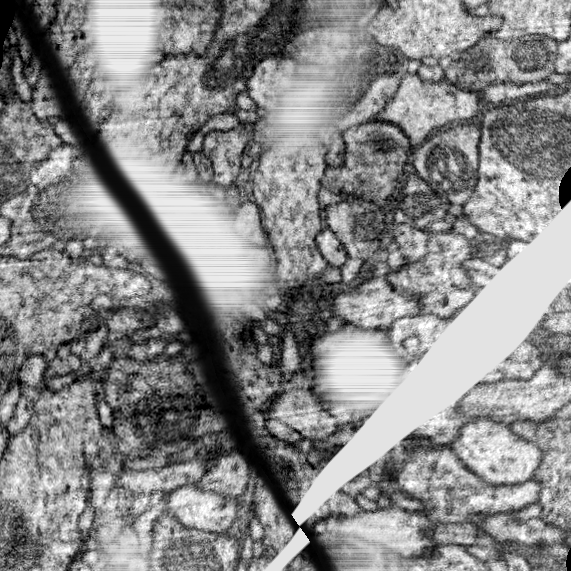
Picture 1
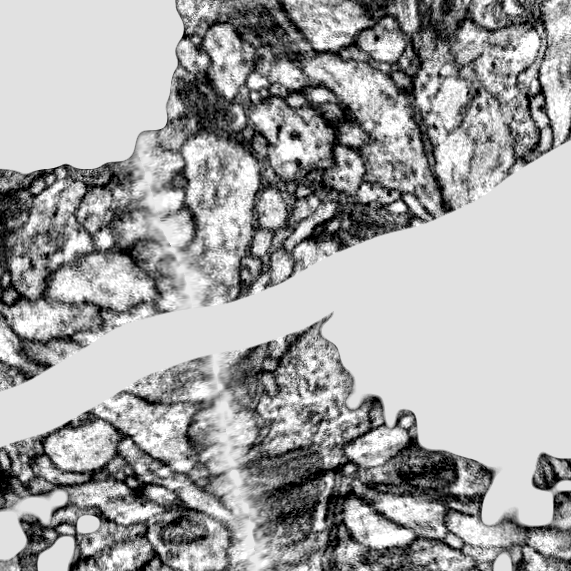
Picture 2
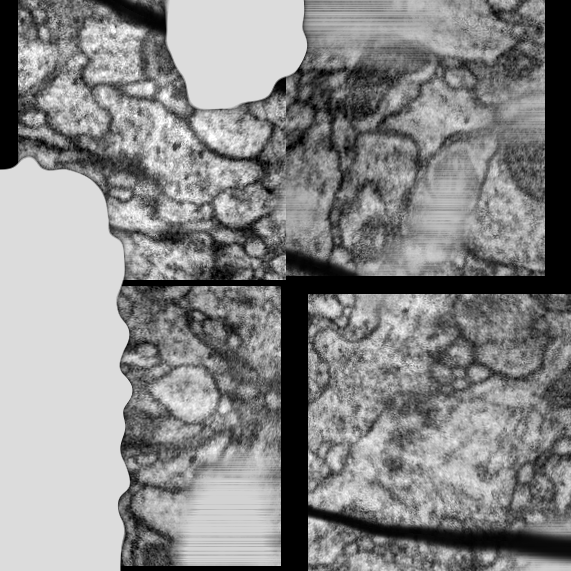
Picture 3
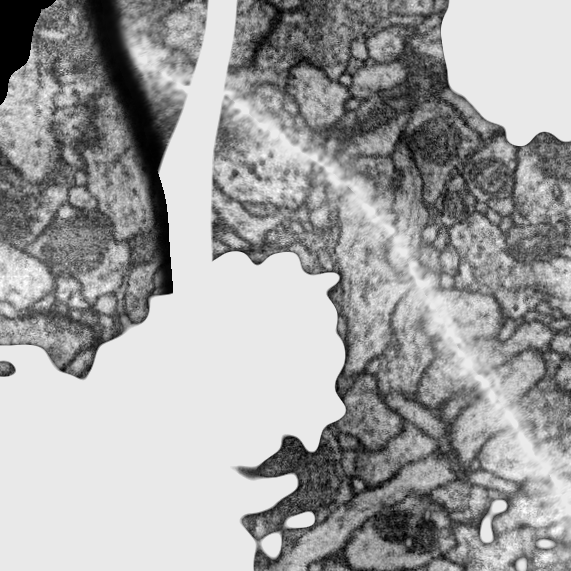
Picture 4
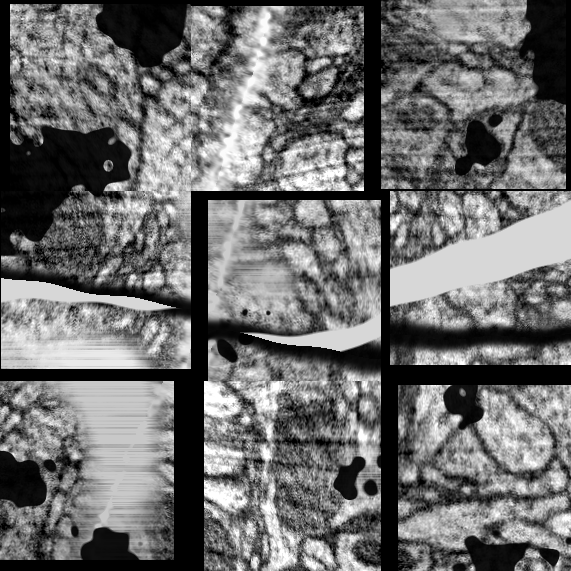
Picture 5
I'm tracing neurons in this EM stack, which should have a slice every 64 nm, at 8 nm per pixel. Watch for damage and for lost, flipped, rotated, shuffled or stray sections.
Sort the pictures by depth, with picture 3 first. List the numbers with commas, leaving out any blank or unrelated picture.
3, 1, 5, 2, 4

